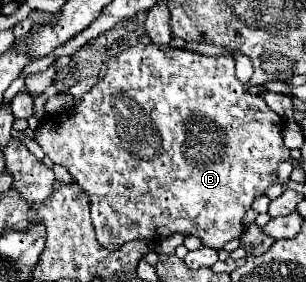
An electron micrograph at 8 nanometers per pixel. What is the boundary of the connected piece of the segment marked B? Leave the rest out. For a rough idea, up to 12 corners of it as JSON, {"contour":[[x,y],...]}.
{"contour":[[137,43],[35,131],[97,241],[243,233],[289,159],[231,55]]}

